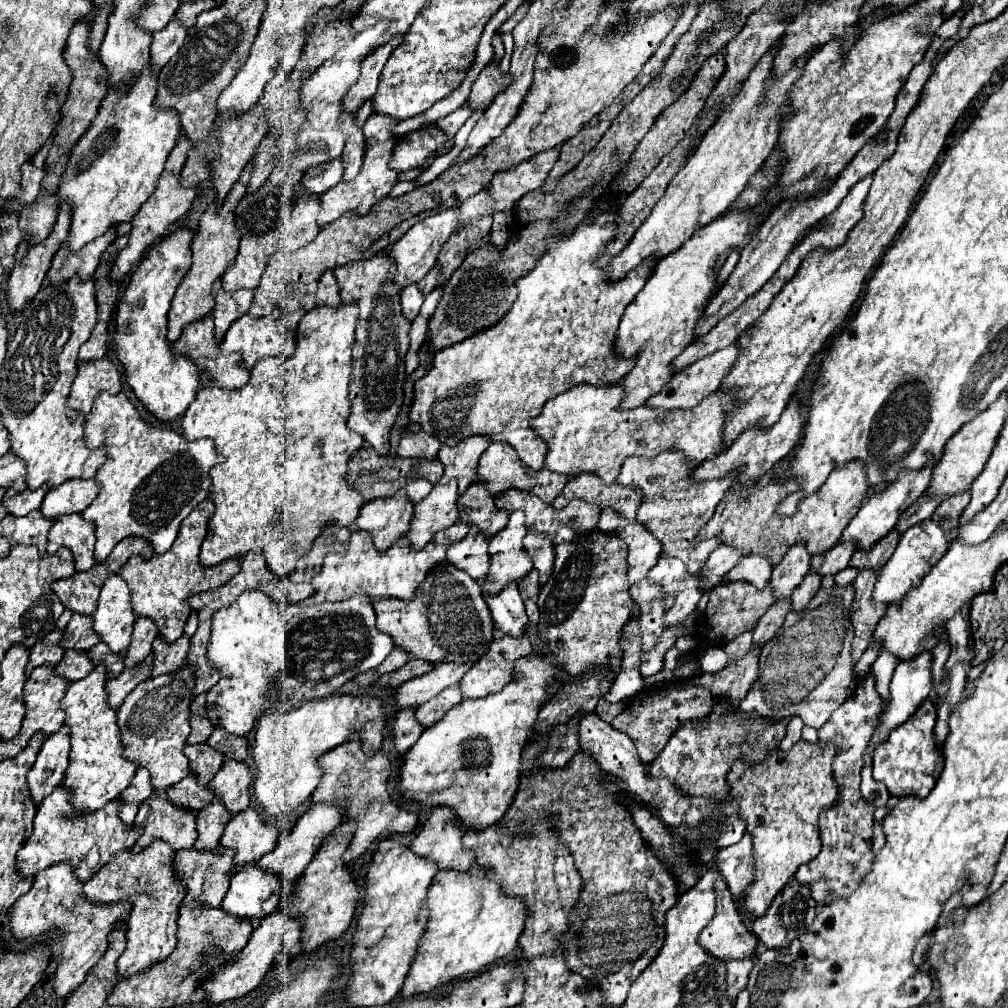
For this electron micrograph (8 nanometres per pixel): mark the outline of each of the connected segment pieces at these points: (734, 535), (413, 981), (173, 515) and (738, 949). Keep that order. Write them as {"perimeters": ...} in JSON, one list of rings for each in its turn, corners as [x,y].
{"perimeters":[[[[850,460],[842,468],[834,468],[834,472],[830,472],[828,480],[822,484],[822,488],[818,492],[802,498],[798,502],[798,510],[794,516],[778,514],[776,510],[778,510],[780,502],[786,496],[798,492],[800,488],[802,488],[802,484],[790,472],[780,474],[780,476],[772,474],[772,478],[766,484],[756,482],[748,488],[742,488],[738,492],[736,502],[728,502],[724,498],[724,502],[716,506],[712,520],[708,520],[708,524],[700,530],[698,538],[704,540],[704,538],[720,536],[724,544],[736,546],[738,550],[742,550],[744,556],[762,554],[762,556],[768,556],[772,560],[772,564],[778,564],[782,560],[782,556],[786,554],[786,550],[798,540],[806,542],[810,554],[822,554],[840,542],[844,528],[848,526],[848,522],[856,516],[856,512],[864,504],[870,484],[868,484],[868,474],[866,474],[864,462]]],[[[478,862],[466,872],[440,870],[430,884],[428,906],[428,926],[406,976],[404,996],[428,994],[464,974],[482,972],[518,948],[518,938],[526,924],[526,902],[522,896],[506,896],[502,886],[494,884],[486,868]]],[[[102,392],[94,400],[94,408],[88,414],[86,420],[86,442],[90,446],[100,446],[102,440],[108,446],[108,460],[98,470],[98,480],[102,482],[102,490],[94,498],[94,502],[82,512],[86,520],[92,520],[96,524],[96,550],[94,558],[96,562],[106,560],[106,556],[112,552],[112,548],[126,536],[142,536],[146,538],[158,554],[170,550],[172,542],[176,540],[180,522],[202,502],[210,496],[210,468],[222,460],[218,456],[218,450],[214,448],[214,440],[186,440],[182,432],[176,432],[170,426],[164,424],[150,424],[142,418],[140,410],[132,404],[128,394],[118,392]]],[[[722,878],[716,882],[716,916],[702,930],[698,942],[702,948],[722,960],[748,958],[758,948],[758,938],[746,930],[742,916]]]]}

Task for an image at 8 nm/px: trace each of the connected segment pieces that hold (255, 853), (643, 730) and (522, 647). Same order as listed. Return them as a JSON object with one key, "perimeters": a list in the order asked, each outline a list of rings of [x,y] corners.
{"perimeters":[[[[246,808],[238,812],[238,816],[232,816],[228,822],[224,836],[220,844],[224,848],[232,848],[236,852],[234,864],[236,870],[248,862],[260,860],[266,852],[270,852],[280,836],[278,826],[270,826],[262,814],[260,808]]],[[[664,682],[664,684],[656,684],[656,686],[644,686],[628,704],[630,708],[624,708],[612,722],[614,728],[618,728],[620,732],[628,734],[638,752],[642,762],[652,762],[658,752],[662,752],[662,748],[668,744],[670,736],[674,734],[674,730],[678,728],[678,724],[692,720],[692,718],[700,718],[706,716],[706,712],[710,712],[712,708],[712,694],[708,688],[702,686],[694,686],[694,684],[682,684],[682,688],[676,682]]],[[[502,636],[494,638],[490,644],[490,652],[478,660],[460,680],[464,698],[480,698],[490,692],[502,690],[512,680],[512,664],[516,658],[532,652],[532,644],[526,636]]]]}

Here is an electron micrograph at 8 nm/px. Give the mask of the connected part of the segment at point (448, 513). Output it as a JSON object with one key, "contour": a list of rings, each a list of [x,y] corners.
{"contour":[[[450,480],[448,484],[434,484],[432,492],[414,504],[414,520],[408,532],[408,540],[416,550],[424,548],[438,530],[444,530],[458,520],[456,498],[458,482]]]}

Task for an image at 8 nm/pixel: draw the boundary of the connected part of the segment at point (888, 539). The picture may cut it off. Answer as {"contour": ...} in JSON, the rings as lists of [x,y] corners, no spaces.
{"contour":[[[890,530],[870,550],[856,550],[852,560],[850,560],[850,566],[856,566],[858,570],[864,570],[864,568],[880,570],[886,564],[886,560],[894,554],[898,540],[900,540],[900,532],[898,530]]]}

